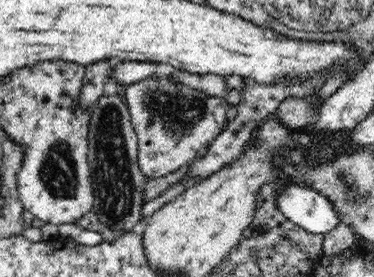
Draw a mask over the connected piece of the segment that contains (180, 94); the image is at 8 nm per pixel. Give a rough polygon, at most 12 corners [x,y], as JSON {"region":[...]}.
{"region":[[149,76],[126,87],[148,180],[229,124],[225,98]]}

